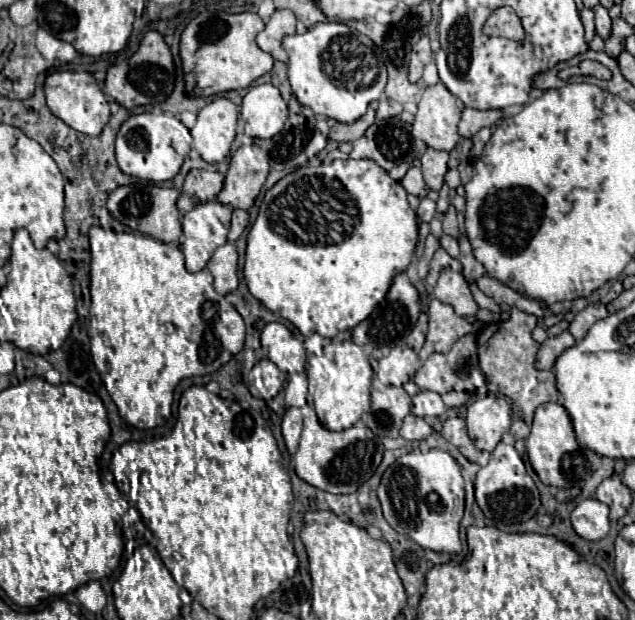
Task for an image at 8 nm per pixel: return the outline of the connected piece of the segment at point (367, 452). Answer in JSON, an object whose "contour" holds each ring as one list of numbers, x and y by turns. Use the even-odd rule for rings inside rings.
{"contour":[[308,397,306,406,289,407,285,411,281,431,297,477,327,493,357,491,365,481,369,481,383,457,381,439,363,423,357,423,351,429,339,433,323,429,314,407,309,404]]}

